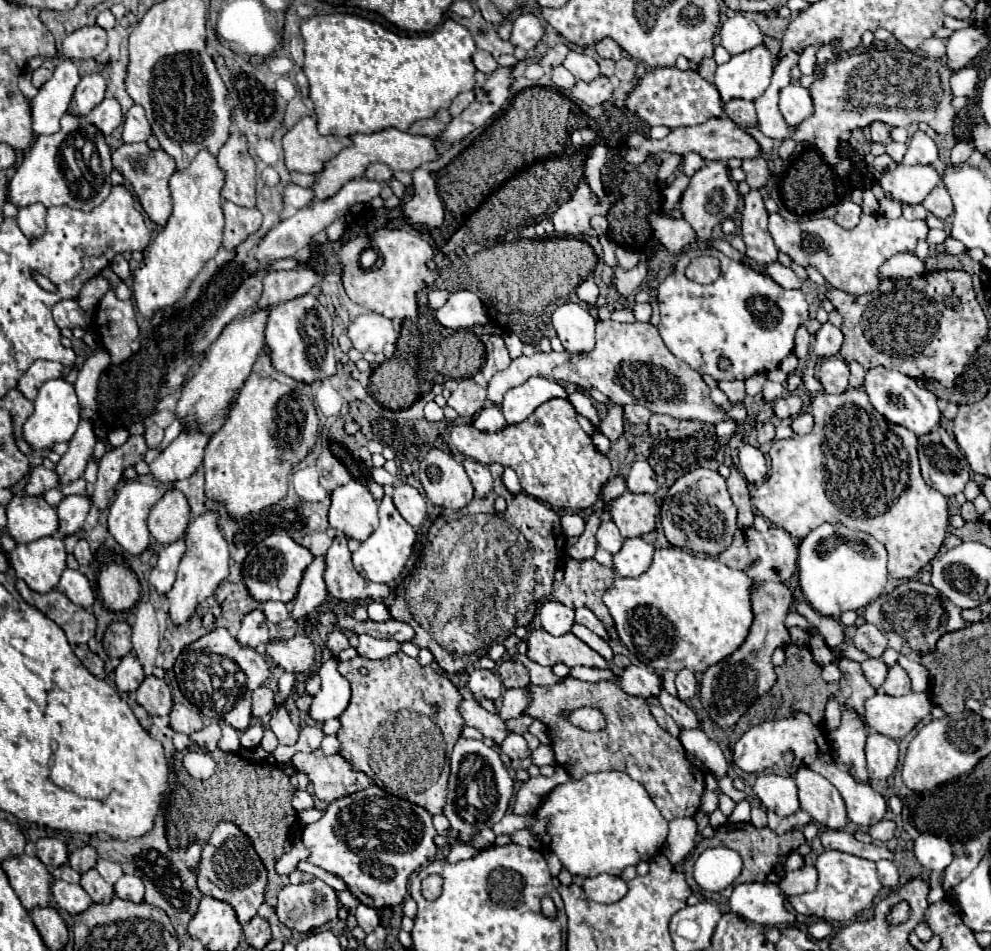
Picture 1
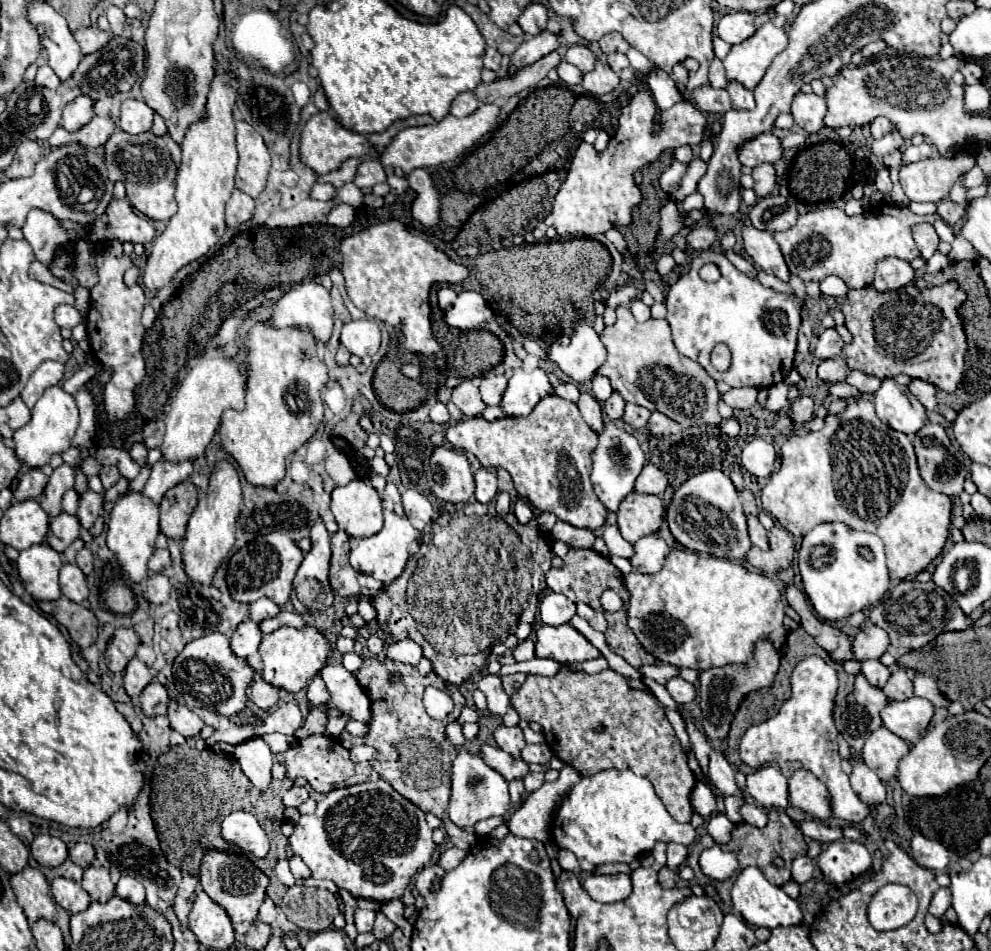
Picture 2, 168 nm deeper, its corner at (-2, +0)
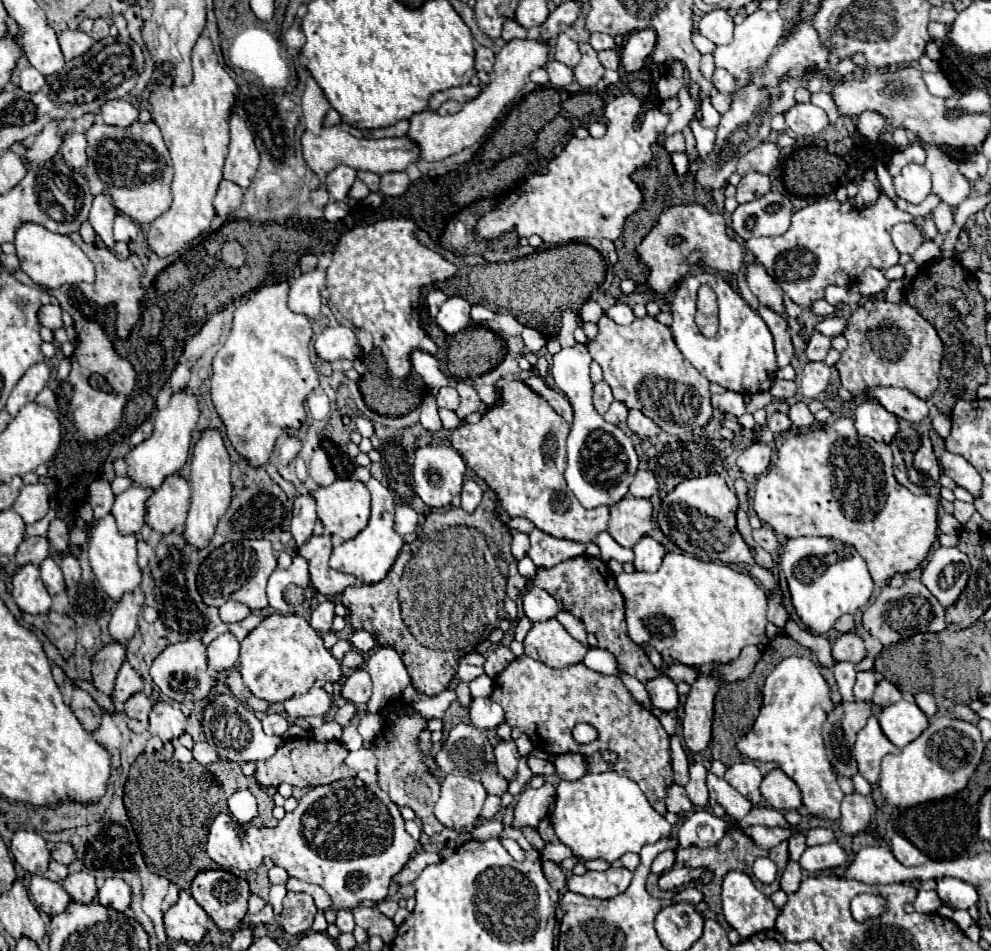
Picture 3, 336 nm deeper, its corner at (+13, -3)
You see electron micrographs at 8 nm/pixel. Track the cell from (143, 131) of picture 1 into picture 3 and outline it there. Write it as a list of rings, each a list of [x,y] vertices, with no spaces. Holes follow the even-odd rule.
[[[113,99],[113,101],[105,101],[105,105],[101,107],[101,115],[107,125],[129,127],[133,121],[137,121],[139,111],[129,101]]]

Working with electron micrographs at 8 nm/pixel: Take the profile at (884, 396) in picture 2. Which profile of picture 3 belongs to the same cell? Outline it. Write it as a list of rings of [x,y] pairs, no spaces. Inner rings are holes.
[[[861,401],[855,409],[855,429],[873,441],[889,443],[899,429],[897,417],[877,401]]]

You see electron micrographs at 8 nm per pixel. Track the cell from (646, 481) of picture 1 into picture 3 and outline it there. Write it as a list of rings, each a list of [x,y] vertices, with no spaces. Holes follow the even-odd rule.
[[[639,469],[633,483],[631,483],[631,487],[629,487],[629,493],[633,497],[645,497],[645,499],[653,497],[657,493],[657,483],[655,483],[653,473]]]

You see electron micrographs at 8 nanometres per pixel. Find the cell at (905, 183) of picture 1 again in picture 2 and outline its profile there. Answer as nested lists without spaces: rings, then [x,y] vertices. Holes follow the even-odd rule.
[[[956,154],[952,158],[926,158],[900,168],[900,186],[912,202],[940,202],[962,172],[974,166],[970,154]]]

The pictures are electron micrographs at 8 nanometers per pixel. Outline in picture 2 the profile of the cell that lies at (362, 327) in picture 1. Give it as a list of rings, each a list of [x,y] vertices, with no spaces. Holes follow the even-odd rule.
[[[364,318],[364,320],[352,320],[348,324],[342,326],[342,334],[340,334],[340,342],[356,356],[364,358],[374,356],[380,348],[380,340],[382,340],[382,330],[380,324],[372,318]]]

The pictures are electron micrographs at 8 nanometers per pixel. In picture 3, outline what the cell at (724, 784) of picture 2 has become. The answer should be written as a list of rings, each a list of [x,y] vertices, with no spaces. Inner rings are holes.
[[[709,773],[707,775],[707,787],[709,787],[709,795],[727,811],[727,817],[741,821],[755,805],[745,799],[741,793],[737,793],[725,779]]]

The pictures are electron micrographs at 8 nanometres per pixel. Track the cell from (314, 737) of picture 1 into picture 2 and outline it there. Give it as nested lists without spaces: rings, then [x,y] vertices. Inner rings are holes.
[[[336,716],[336,718],[330,718],[328,724],[326,724],[326,732],[324,732],[324,734],[326,734],[328,738],[338,738],[340,732],[344,730],[346,722],[348,722],[348,716]]]

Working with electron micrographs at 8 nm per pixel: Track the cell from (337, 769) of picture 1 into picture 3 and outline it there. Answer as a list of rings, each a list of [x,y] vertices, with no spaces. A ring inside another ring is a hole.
[[[289,739],[277,749],[273,757],[257,763],[253,777],[261,787],[279,787],[281,783],[289,783],[293,787],[327,785],[345,777],[355,777],[355,771],[345,765],[347,753],[349,751],[339,741],[319,743],[315,739]]]

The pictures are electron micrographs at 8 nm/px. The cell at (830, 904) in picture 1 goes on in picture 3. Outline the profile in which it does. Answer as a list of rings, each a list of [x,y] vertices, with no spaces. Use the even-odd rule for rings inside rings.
[[[827,843],[827,845],[807,847],[799,859],[799,865],[805,871],[823,871],[823,869],[831,869],[845,863],[845,859],[847,855],[843,847],[839,847],[837,843]]]

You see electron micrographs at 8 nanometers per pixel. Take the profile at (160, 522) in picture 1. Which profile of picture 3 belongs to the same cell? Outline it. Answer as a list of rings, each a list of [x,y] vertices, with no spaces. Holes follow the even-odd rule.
[[[169,475],[163,485],[147,499],[145,523],[167,535],[185,525],[191,489],[181,475]]]

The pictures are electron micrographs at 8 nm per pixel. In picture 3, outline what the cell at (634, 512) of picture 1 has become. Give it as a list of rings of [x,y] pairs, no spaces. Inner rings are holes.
[[[623,497],[611,507],[609,535],[623,547],[633,547],[653,529],[653,509],[649,499]]]

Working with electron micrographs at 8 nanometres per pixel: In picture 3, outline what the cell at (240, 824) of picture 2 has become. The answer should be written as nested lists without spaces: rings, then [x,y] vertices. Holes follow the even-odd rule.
[[[357,777],[309,789],[299,799],[297,809],[287,813],[275,827],[251,825],[239,831],[231,815],[219,813],[207,839],[207,855],[217,865],[251,871],[269,855],[291,877],[321,885],[329,893],[333,909],[353,909],[365,899],[383,901],[391,877],[401,871],[417,849],[419,841],[405,831],[399,807],[377,783],[365,785]]]

